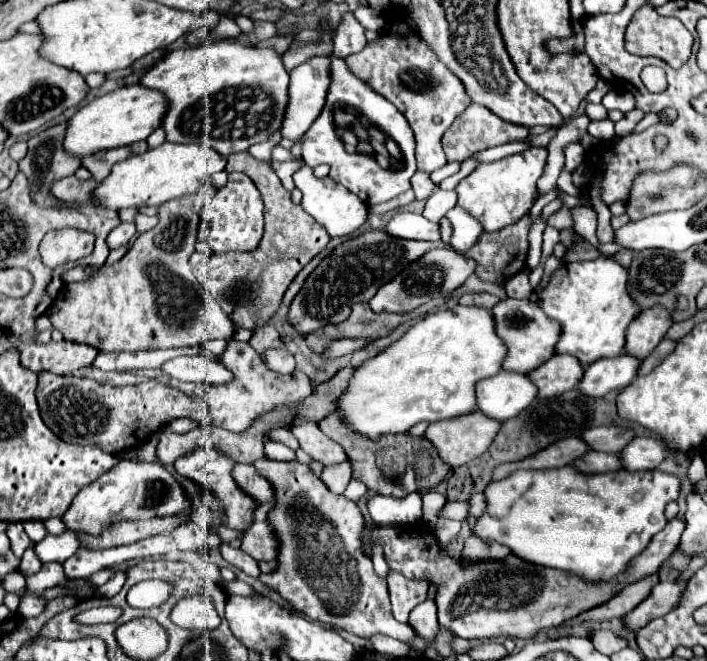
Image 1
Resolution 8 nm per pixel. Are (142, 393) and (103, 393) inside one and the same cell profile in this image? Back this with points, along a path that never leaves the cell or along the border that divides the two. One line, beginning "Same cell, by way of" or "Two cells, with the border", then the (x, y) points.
Same cell, by way of (122, 399)

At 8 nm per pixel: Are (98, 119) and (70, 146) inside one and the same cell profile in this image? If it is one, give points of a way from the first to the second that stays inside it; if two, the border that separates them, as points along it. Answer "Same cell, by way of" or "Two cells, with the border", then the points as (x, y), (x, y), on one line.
Same cell, by way of (86, 131)

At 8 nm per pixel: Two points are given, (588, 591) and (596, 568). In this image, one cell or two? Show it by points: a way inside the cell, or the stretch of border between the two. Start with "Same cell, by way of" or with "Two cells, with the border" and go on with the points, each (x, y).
Two cells, with the border (554, 569), (577, 573), (586, 581), (609, 581), (622, 574), (626, 567), (628, 567), (629, 562), (635, 558)

